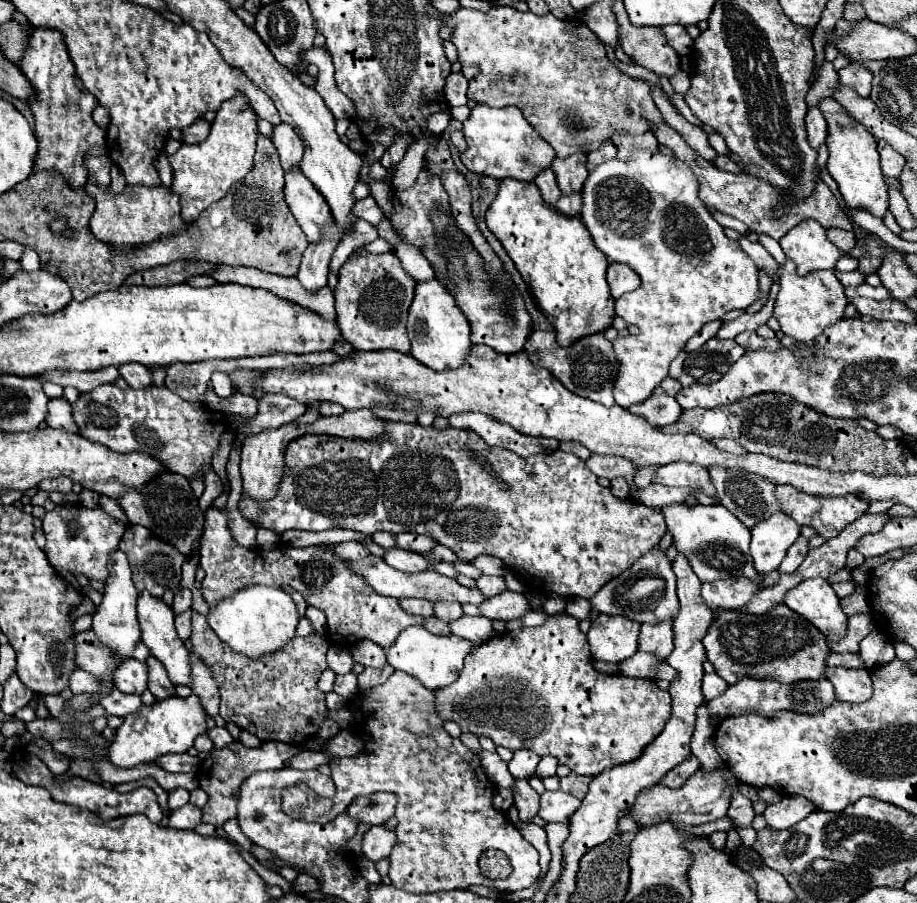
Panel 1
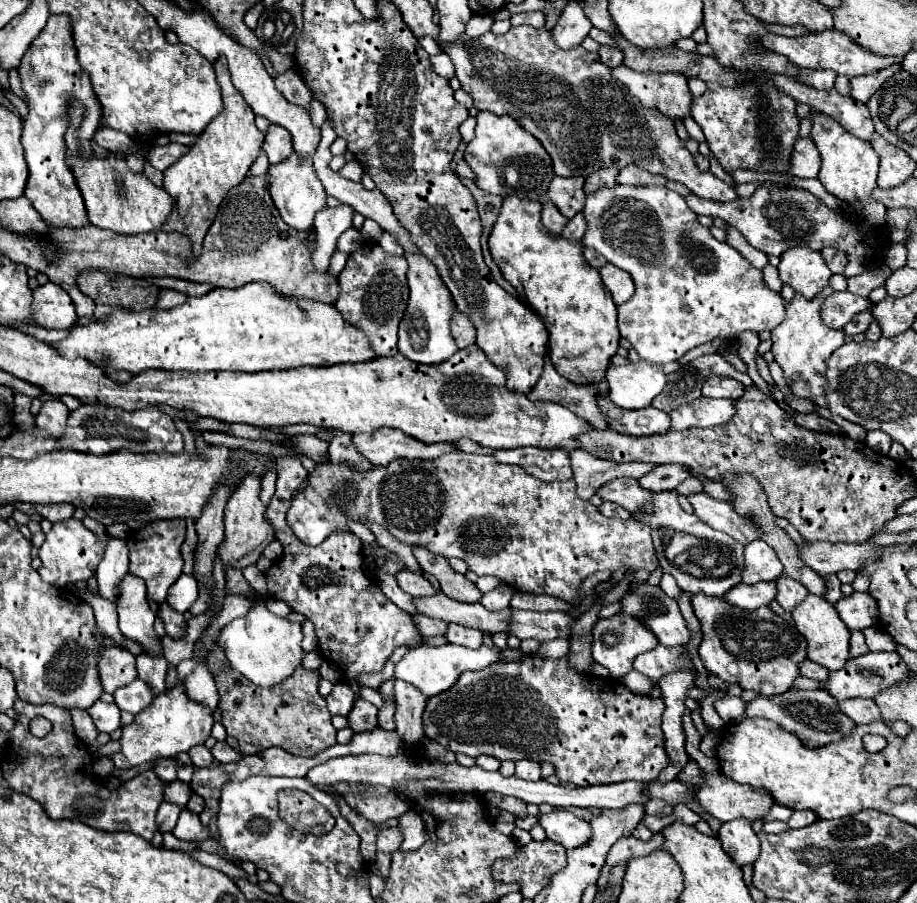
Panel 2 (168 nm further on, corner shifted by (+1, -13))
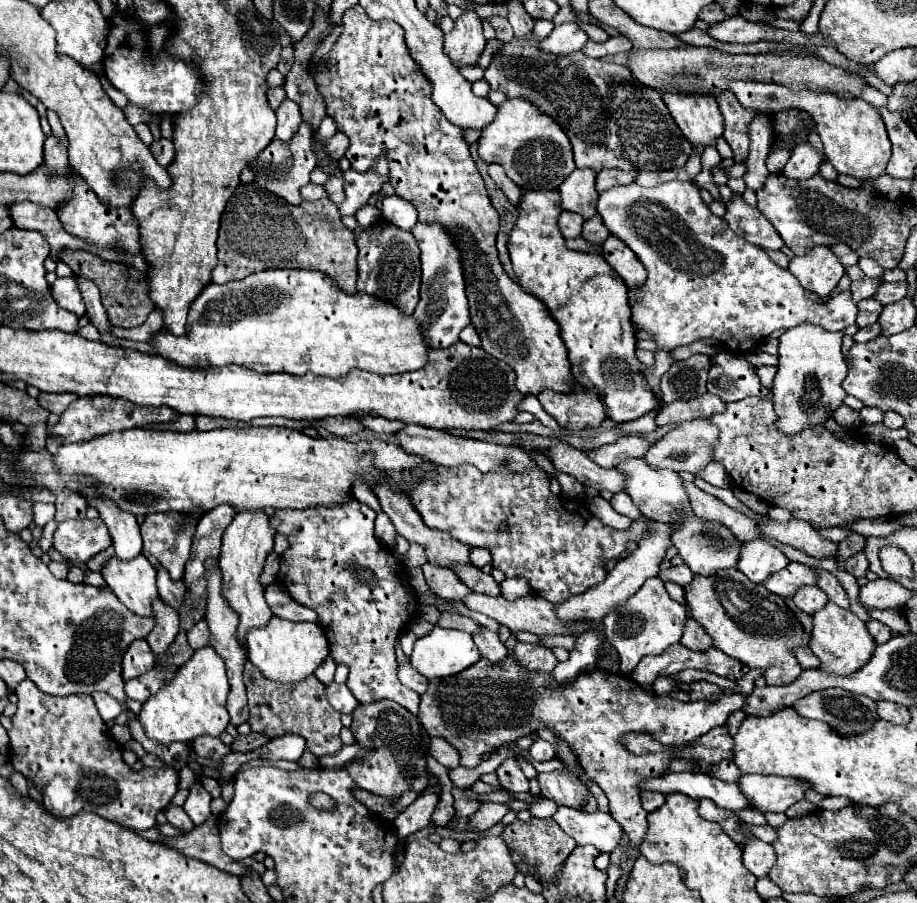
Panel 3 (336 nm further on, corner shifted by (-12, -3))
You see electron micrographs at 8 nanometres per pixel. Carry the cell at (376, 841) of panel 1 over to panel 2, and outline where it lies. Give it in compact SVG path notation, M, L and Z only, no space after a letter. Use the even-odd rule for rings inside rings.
M383 827L377 835L377 849L385 853L393 853L399 849L401 841L403 841L403 835L399 827Z

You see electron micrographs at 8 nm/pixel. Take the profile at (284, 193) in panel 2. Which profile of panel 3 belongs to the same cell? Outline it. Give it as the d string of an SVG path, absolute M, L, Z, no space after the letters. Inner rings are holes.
M302 123L298 133L290 139L290 141L278 141L278 139L272 139L272 143L250 163L250 167L254 169L256 173L256 183L262 185L264 189L276 193L278 197L286 199L288 203L292 205L300 205L302 203L302 197L300 197L300 187L308 185L310 183L310 173L312 169L316 167L316 155L314 155L314 149L312 149L312 129L310 125Z

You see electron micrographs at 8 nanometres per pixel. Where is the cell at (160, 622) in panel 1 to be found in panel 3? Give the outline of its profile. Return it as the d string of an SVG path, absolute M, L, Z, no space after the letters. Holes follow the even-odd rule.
M138 555L132 561L120 561L112 557L104 565L102 575L114 595L132 613L138 613L140 617L154 617L152 601L158 599L156 569L144 555Z

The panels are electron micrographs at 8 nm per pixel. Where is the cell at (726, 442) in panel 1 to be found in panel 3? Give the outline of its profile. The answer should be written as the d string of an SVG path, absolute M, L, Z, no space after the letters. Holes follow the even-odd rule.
M814 569L818 573L818 581L816 585L828 595L830 601L834 601L836 605L848 609L848 597L846 597L846 591L842 589L840 581L830 573L830 571L824 571L824 569Z

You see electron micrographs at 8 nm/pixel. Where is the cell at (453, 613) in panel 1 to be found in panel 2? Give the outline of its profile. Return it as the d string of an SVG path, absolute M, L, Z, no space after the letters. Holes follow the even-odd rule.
M449 623L445 637L447 637L449 643L465 645L465 647L471 647L471 649L479 649L483 645L483 633L481 631L471 629L471 627L463 627L463 625L457 625L457 623Z

